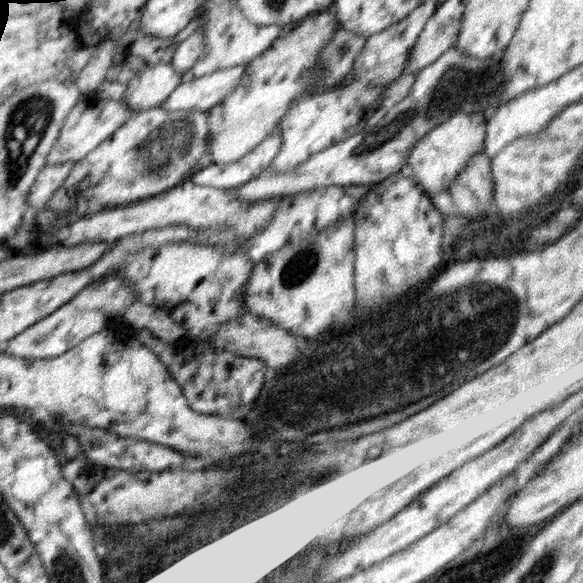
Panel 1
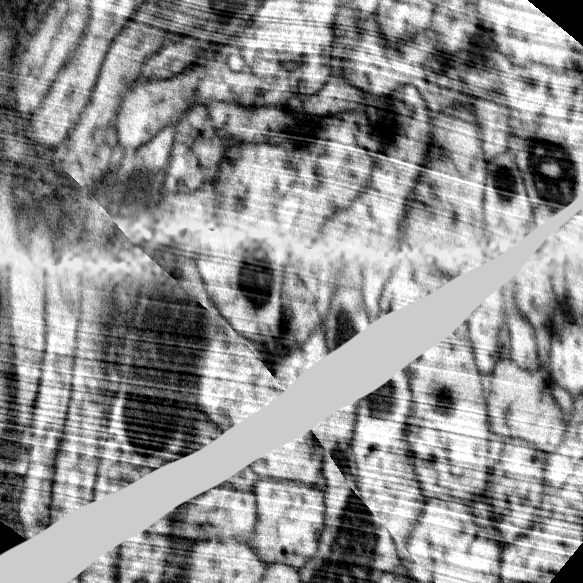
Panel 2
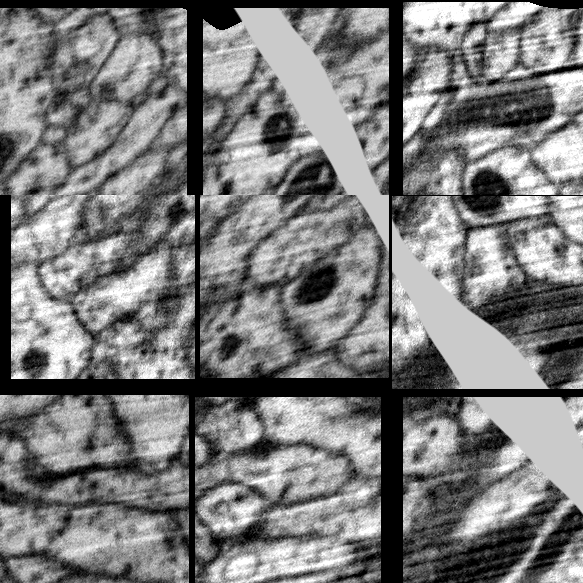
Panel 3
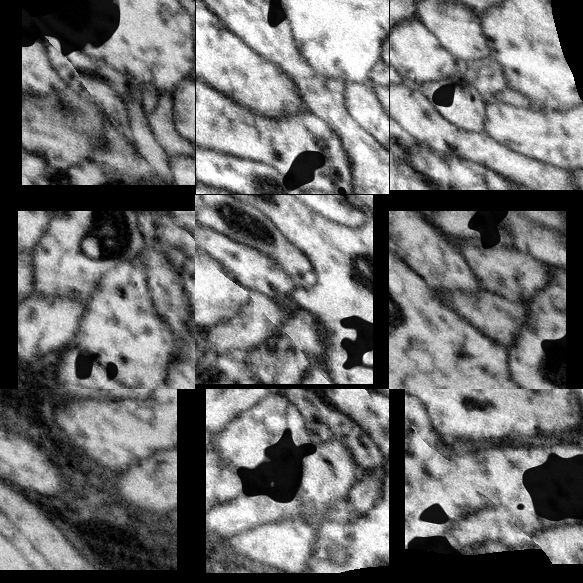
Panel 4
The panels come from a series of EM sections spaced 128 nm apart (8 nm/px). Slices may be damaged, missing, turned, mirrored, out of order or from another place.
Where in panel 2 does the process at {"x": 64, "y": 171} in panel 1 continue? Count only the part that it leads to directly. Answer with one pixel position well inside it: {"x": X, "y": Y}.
{"x": 490, "y": 111}

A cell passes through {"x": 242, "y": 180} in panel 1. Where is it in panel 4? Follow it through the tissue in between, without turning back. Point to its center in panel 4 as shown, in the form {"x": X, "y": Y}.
{"x": 330, "y": 204}

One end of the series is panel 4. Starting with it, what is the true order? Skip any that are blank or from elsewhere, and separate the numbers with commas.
4, 3, 2, 1

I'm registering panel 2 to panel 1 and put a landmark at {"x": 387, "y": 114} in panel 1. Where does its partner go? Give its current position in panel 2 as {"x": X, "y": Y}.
{"x": 350, "y": 471}

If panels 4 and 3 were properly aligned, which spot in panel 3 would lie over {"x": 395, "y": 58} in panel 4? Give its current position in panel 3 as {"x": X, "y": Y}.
{"x": 141, "y": 82}

